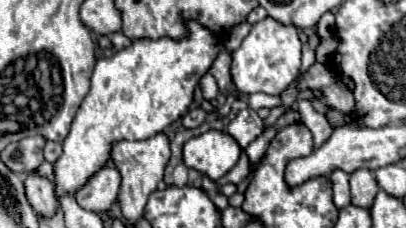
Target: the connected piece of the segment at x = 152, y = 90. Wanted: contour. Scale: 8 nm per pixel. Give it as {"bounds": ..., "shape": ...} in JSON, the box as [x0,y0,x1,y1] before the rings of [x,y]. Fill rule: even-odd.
{"bounds":[54,19,222,197],"shape":[[[194,19],[186,21],[186,31],[188,37],[182,39],[134,39],[130,47],[96,61],[90,91],[64,139],[64,153],[54,163],[58,197],[72,195],[80,189],[88,177],[106,163],[114,141],[148,139],[162,133],[188,111],[194,99],[194,89],[210,71],[218,51],[222,51],[222,43],[214,31],[202,27],[202,23]]]}

